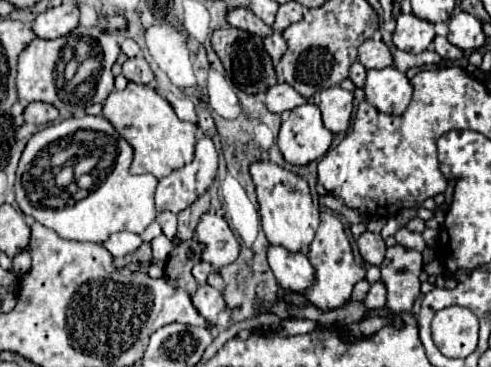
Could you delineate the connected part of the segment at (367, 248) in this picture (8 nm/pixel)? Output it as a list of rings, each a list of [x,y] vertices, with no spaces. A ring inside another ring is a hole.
[[[364,232],[356,240],[356,246],[358,246],[358,252],[360,252],[360,256],[364,258],[366,264],[376,264],[376,266],[382,264],[382,258],[384,258],[384,252],[386,252],[386,244],[384,244],[380,234]]]

